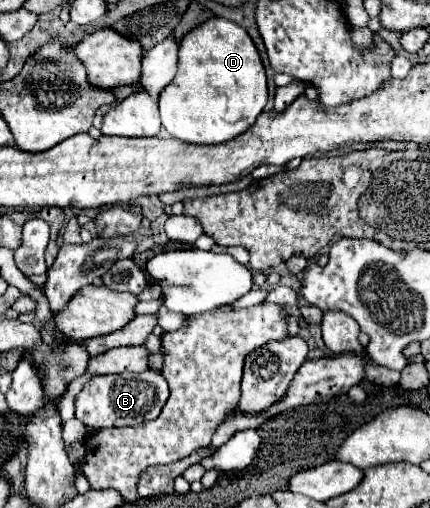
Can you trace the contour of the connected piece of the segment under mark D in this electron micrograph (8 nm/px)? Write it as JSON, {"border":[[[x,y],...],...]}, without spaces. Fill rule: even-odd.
{"border":[[[209,18],[183,36],[179,70],[159,98],[159,114],[173,138],[191,144],[221,144],[237,138],[257,120],[267,96],[265,68],[247,30],[225,18]]]}

